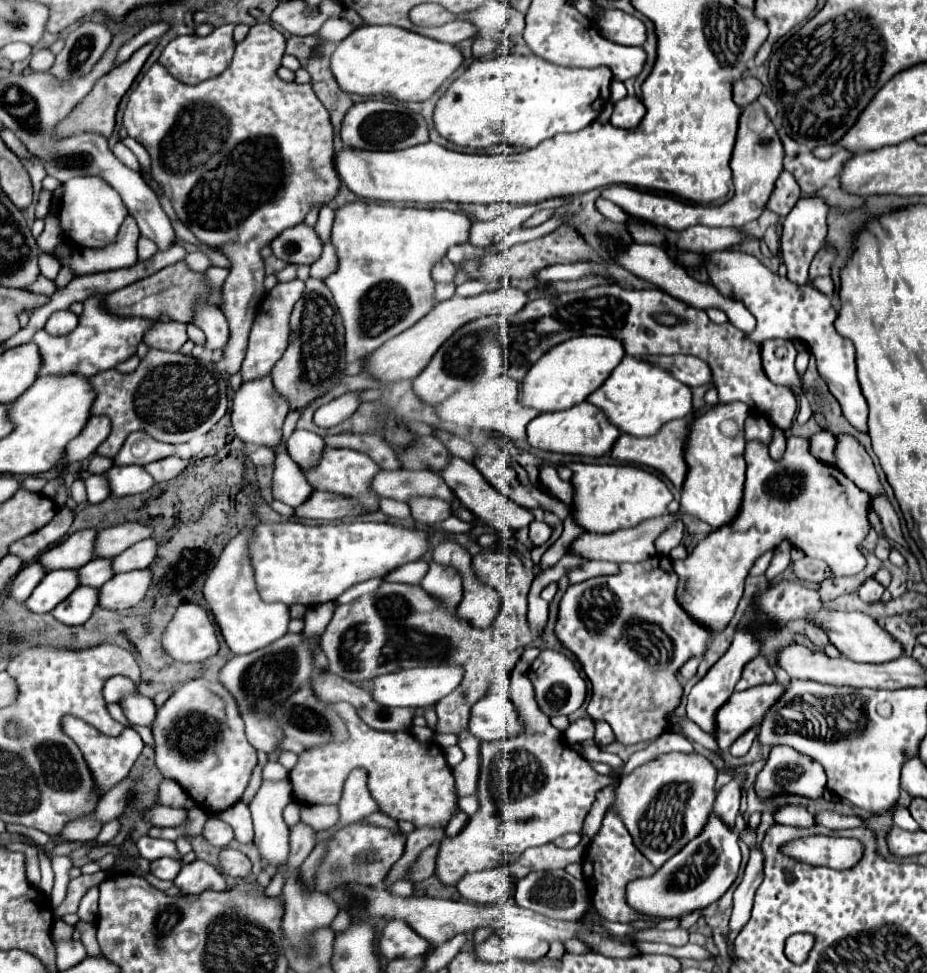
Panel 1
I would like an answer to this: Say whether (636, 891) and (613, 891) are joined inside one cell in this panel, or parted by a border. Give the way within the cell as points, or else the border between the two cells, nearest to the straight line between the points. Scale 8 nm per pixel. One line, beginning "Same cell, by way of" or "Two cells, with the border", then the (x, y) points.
Two cells, with the border (656, 872), (652, 876), (635, 878), (635, 881), (630, 881), (627, 884), (624, 893), (627, 904), (633, 910), (638, 911), (639, 914), (648, 917)

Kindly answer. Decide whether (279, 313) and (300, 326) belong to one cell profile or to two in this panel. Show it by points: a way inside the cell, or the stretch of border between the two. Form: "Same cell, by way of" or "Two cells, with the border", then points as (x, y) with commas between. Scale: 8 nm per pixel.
Two cells, with the border (270, 375), (273, 366), (281, 359), (284, 351), (288, 348), (290, 317), (295, 304), (302, 298), (305, 291), (305, 281)

